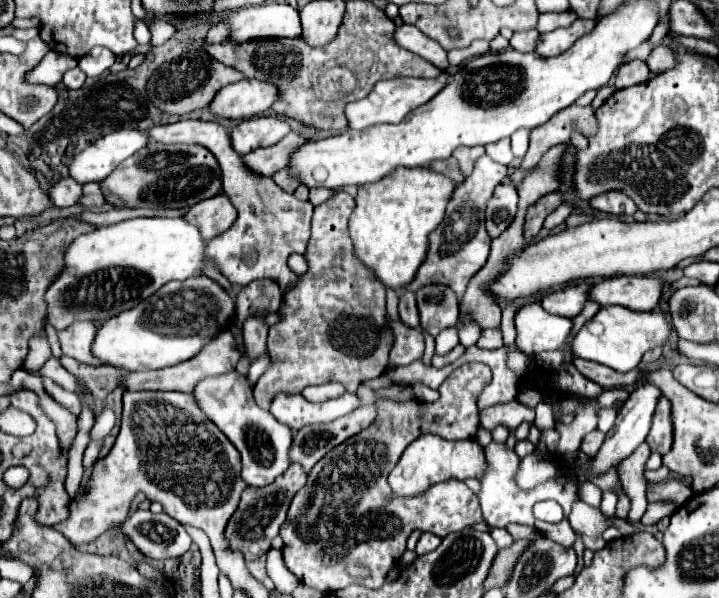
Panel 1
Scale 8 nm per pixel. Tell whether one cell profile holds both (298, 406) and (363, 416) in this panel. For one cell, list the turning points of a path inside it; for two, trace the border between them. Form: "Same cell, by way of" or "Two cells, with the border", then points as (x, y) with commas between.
Two cells, with the border (293, 432), (306, 425), (329, 423), (334, 421), (334, 419), (348, 415), (348, 413), (355, 411), (359, 406)

